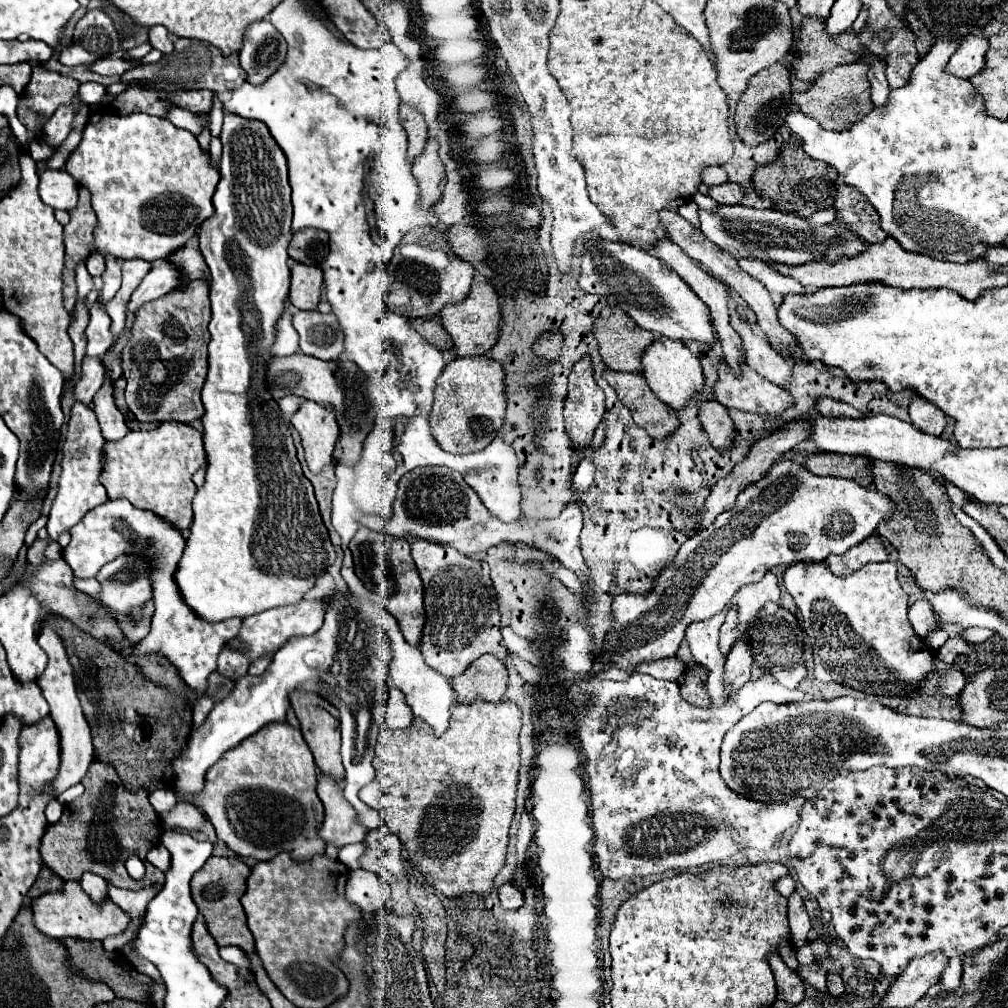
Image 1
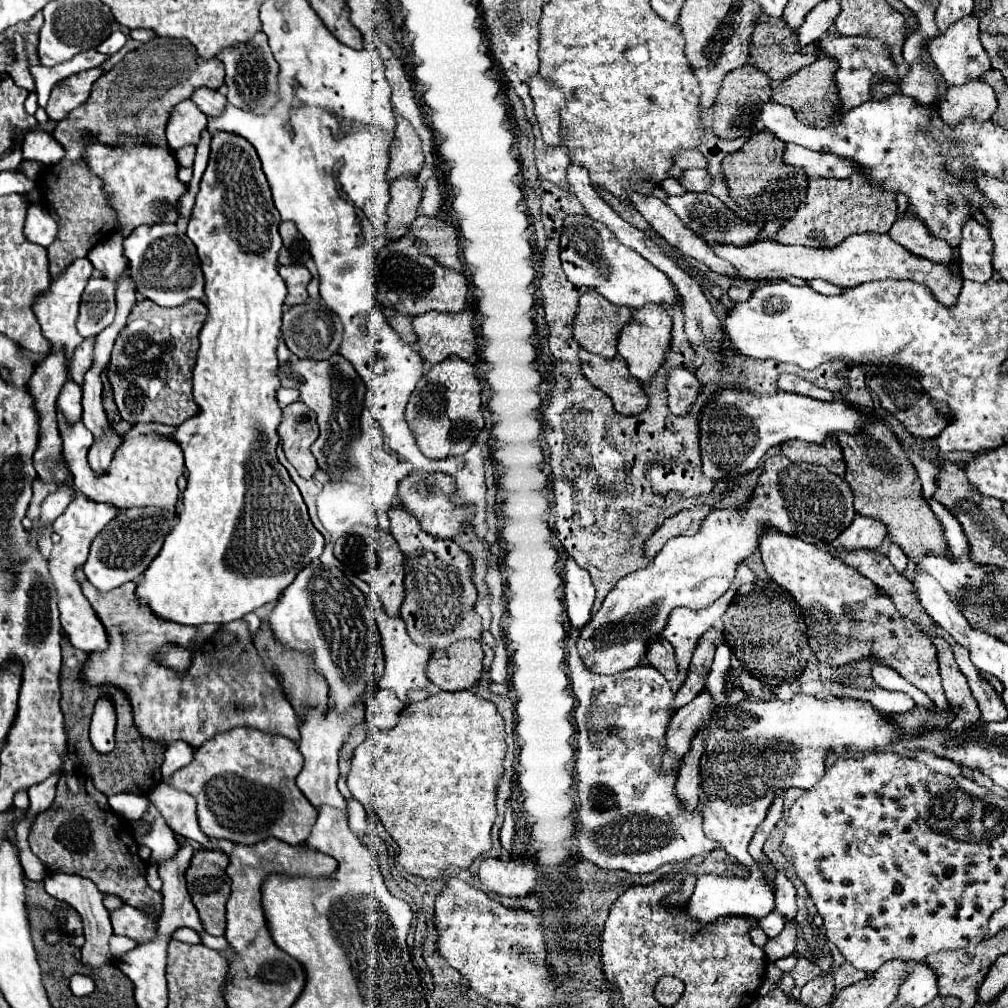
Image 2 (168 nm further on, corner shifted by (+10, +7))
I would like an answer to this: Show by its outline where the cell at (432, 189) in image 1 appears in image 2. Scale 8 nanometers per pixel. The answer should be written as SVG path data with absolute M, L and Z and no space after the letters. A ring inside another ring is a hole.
M397 178L391 182L391 200L387 206L387 240L399 240L407 236L409 222L417 218L417 204L421 202L421 184L417 178Z

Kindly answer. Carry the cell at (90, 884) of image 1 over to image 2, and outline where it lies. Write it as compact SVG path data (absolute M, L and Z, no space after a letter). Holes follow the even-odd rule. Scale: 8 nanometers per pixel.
M57 872L47 875L43 882L49 896L71 904L85 922L85 944L81 948L81 962L89 968L101 968L101 966L109 964L113 960L111 952L109 952L111 922L109 922L109 914L103 906L103 894L93 886L93 882L87 882L87 878L81 878L81 876L69 876L69 874Z

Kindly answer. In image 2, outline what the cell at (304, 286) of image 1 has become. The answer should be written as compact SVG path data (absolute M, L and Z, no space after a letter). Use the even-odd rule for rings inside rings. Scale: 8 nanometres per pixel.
M279 266L279 274L285 280L287 290L289 290L287 298L285 298L287 306L309 302L307 284L311 280L311 274L305 266Z

